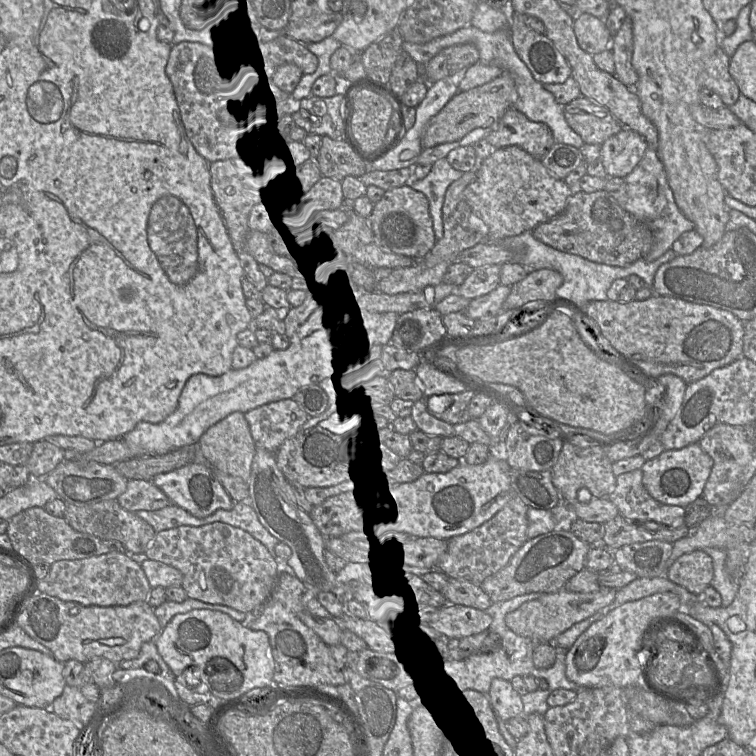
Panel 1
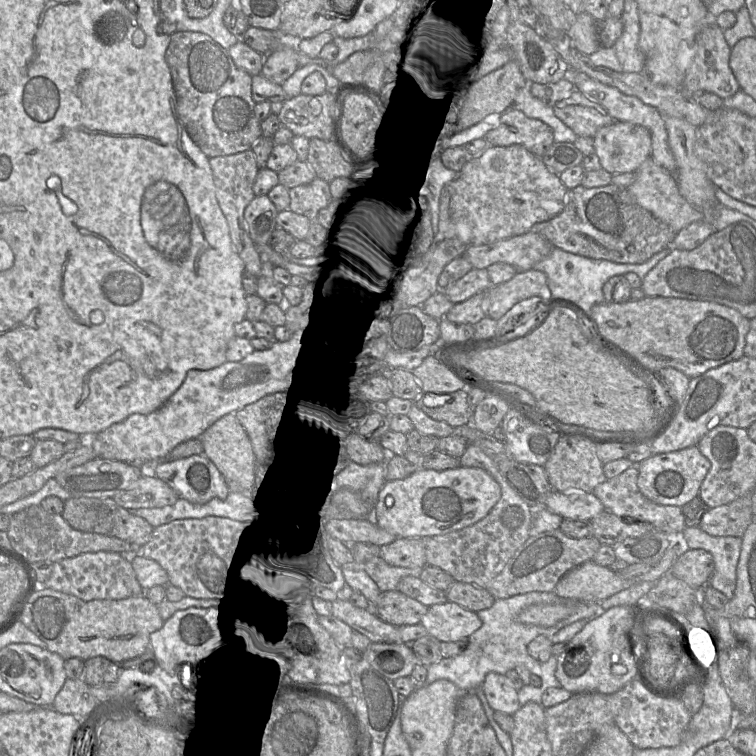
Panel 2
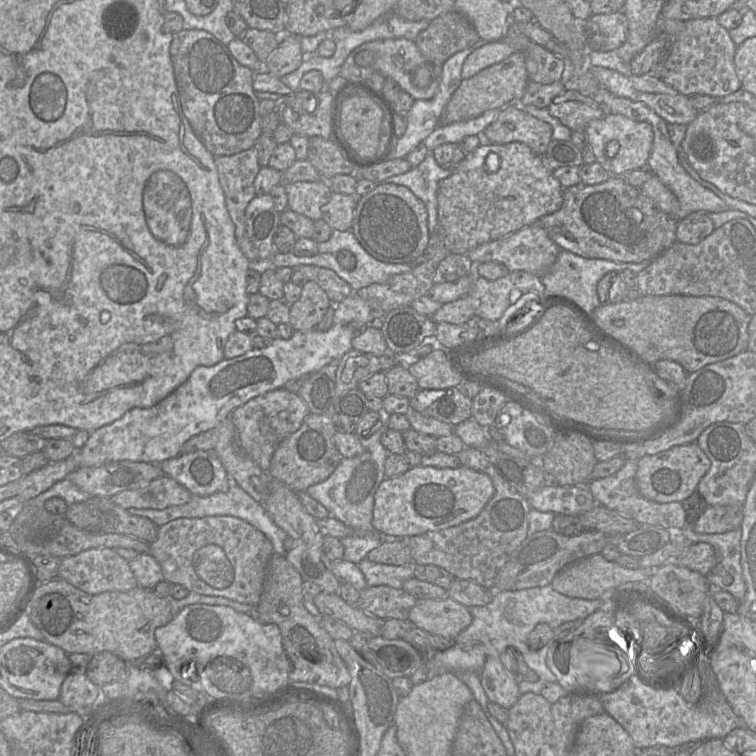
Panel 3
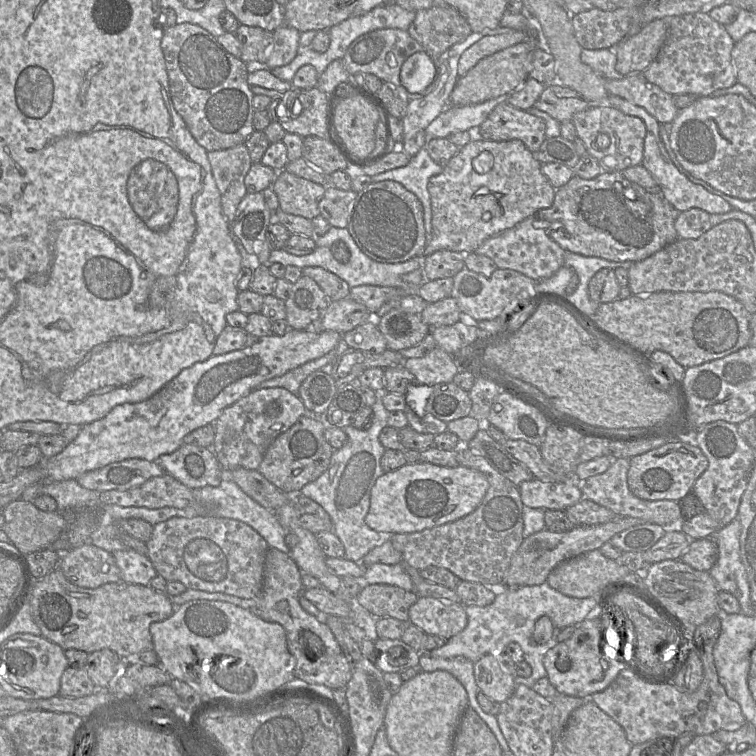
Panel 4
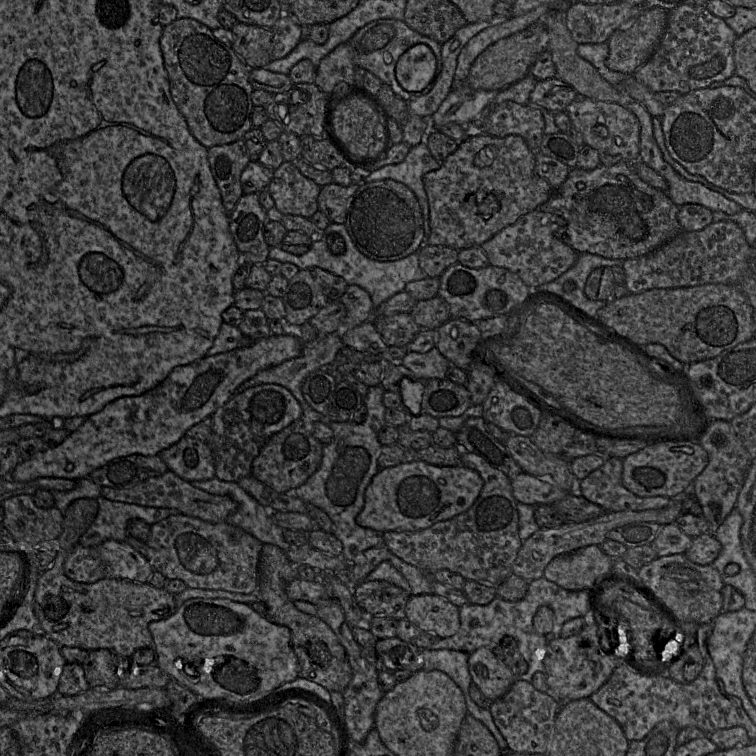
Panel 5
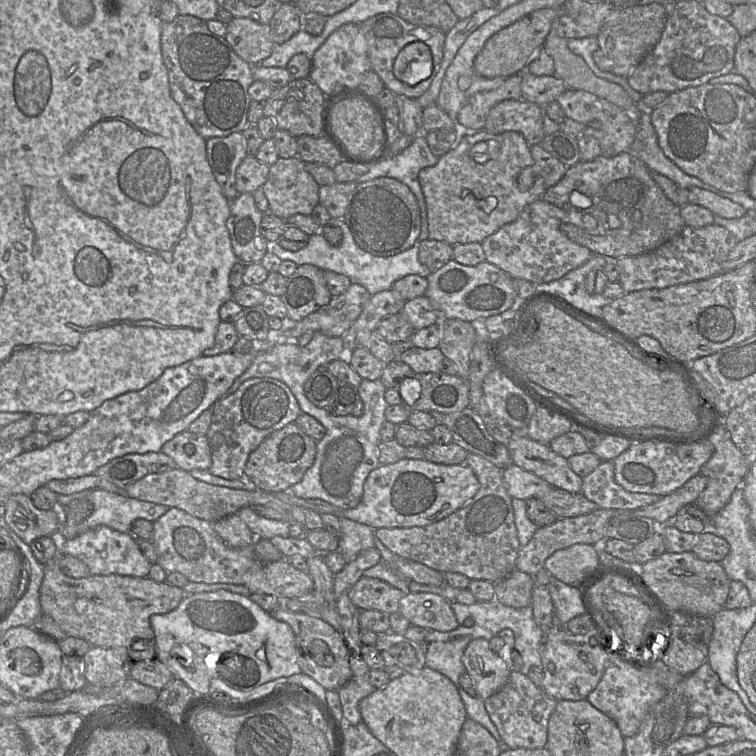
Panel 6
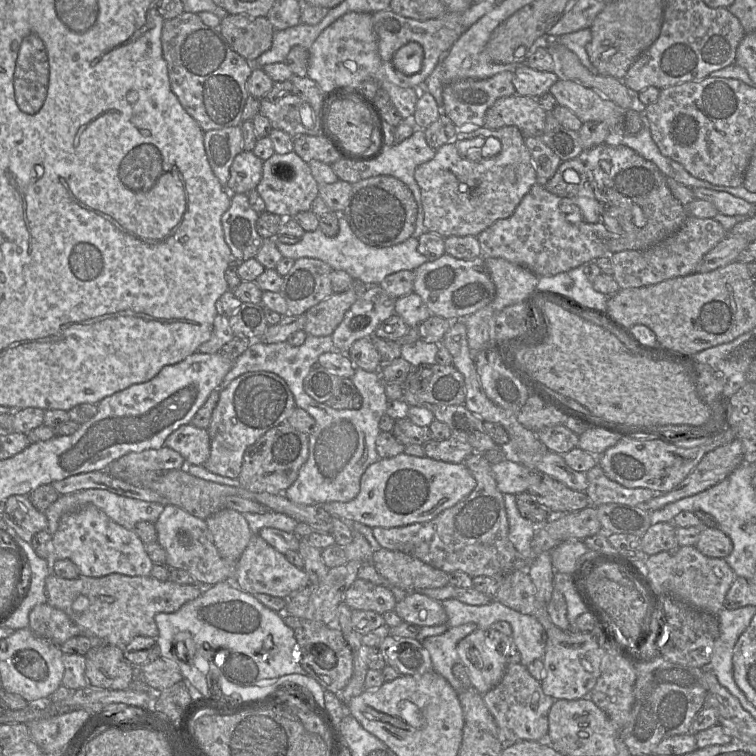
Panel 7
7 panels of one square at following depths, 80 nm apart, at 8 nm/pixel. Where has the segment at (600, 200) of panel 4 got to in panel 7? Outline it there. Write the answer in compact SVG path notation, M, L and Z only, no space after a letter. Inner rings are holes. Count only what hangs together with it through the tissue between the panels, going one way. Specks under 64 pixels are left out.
M607 144L585 149L576 158L564 161L555 175L544 183L552 194L562 198L584 196L595 198L595 189L603 193L609 201L609 210L619 221L622 232L617 238L607 238L609 253L625 250L645 250L653 247L675 234L685 223L688 214L684 207L672 194L667 185L667 176L651 161L644 159L633 149L623 144Z

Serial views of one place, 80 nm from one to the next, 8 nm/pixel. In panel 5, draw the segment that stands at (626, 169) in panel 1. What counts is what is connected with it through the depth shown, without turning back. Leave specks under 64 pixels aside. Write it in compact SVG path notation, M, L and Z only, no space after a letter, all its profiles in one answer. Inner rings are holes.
M579 97L566 108L566 113L572 125L582 134L584 143L598 151L601 165L640 161L640 123L626 106Z

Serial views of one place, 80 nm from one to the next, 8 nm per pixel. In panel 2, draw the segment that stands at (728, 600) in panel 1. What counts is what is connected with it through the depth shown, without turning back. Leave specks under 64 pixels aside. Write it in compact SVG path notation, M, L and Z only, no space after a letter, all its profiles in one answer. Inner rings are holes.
M699 526L685 527L682 535L690 549L704 549L712 554L714 571L708 586L722 592L729 600L732 599L737 585L742 538L712 536Z

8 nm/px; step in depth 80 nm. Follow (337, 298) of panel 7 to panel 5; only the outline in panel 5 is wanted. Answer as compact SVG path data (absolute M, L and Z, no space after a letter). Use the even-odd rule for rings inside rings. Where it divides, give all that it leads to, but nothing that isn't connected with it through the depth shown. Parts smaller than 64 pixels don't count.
M348 285L339 301L345 306L347 314L340 325L340 333L353 329L366 321L373 321L373 304L369 293L357 285Z

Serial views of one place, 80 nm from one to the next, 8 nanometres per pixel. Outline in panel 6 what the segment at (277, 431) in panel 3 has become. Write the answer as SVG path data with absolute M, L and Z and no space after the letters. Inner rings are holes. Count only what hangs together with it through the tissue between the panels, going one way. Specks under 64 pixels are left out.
M267 377L250 378L232 394L225 394L214 404L214 415L206 434L211 448L209 472L238 480L244 475L249 455L274 431L296 421L302 413L299 403L283 382Z

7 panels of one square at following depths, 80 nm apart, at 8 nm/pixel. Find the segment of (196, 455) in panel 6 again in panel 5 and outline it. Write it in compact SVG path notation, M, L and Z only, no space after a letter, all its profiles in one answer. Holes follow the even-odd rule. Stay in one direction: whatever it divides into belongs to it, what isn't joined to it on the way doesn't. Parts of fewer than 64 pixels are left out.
M184 435L158 455L166 463L168 470L189 482L215 477L214 457L206 442Z

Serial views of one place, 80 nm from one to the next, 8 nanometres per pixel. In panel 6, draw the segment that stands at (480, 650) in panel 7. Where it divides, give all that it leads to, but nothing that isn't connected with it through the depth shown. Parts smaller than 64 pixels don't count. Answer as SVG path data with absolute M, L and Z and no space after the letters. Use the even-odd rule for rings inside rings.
M483 638L470 640L462 661L474 682L477 697L482 700L495 694L507 682L511 673L507 663L492 651L489 641Z

